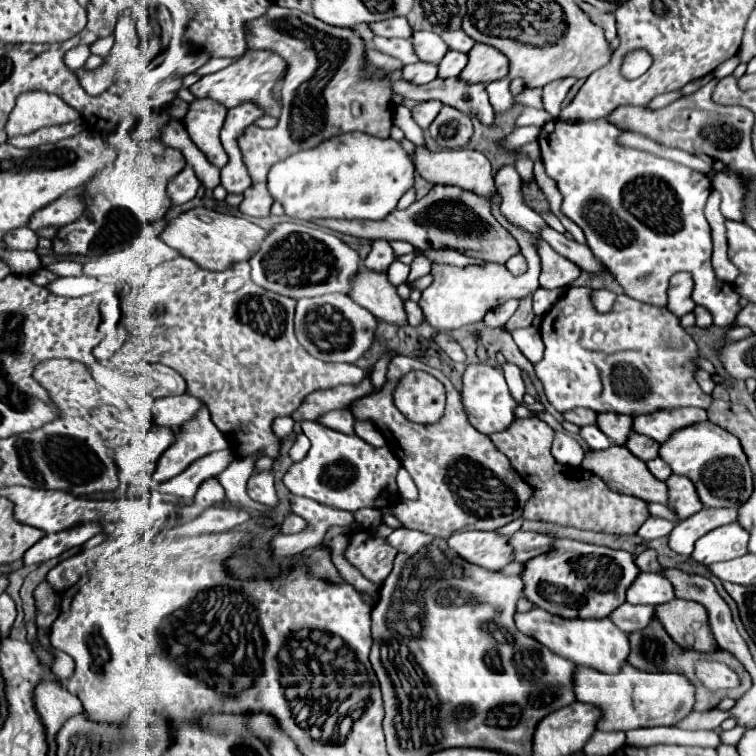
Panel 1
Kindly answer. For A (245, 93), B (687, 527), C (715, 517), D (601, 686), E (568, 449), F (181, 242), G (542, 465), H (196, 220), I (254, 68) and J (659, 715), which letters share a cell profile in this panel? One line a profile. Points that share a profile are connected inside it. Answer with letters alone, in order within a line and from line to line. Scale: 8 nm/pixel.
A I
B C
D J
E
F H
G

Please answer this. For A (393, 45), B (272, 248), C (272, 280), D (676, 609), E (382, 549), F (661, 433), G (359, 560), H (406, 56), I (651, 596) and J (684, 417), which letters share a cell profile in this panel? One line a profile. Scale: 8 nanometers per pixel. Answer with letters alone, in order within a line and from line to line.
A H
B C
D
E G
F J
I

